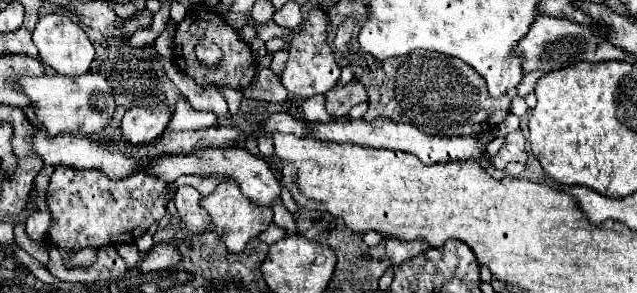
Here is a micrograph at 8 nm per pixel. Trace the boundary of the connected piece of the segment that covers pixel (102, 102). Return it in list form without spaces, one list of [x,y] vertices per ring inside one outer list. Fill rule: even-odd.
[[[86,73],[80,77],[66,75],[38,75],[38,77],[22,77],[20,87],[30,101],[40,123],[46,127],[50,135],[90,135],[106,127],[114,115],[114,95],[102,75]]]

